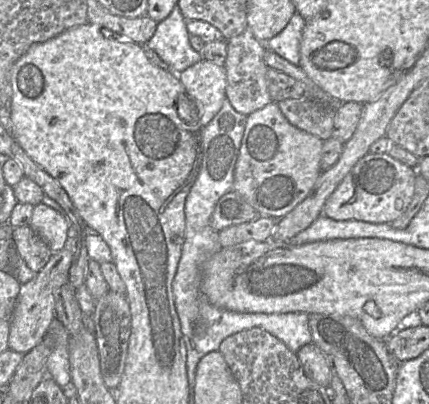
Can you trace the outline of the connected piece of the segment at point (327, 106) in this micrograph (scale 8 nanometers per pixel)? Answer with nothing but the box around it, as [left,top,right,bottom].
[275,95,340,141]

